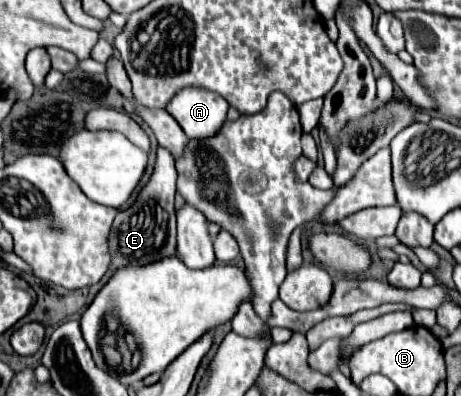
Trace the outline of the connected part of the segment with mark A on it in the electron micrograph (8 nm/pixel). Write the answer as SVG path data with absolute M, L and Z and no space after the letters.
M186 87L178 91L178 95L174 95L166 111L178 121L188 139L204 141L214 137L222 129L222 125L226 123L228 107L228 101L224 97L218 97L218 93Z

